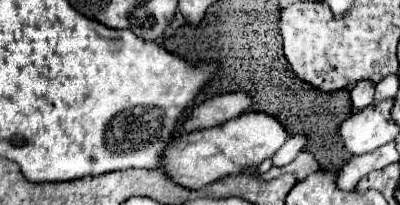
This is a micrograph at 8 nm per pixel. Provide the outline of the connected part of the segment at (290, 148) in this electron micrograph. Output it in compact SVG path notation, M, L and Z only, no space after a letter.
M301 134L291 136L291 138L283 144L283 148L279 148L279 152L275 152L275 156L271 158L273 166L277 166L277 168L287 166L291 160L295 160L295 156L303 150L305 144L307 144L307 138L305 138L305 136L301 136Z

